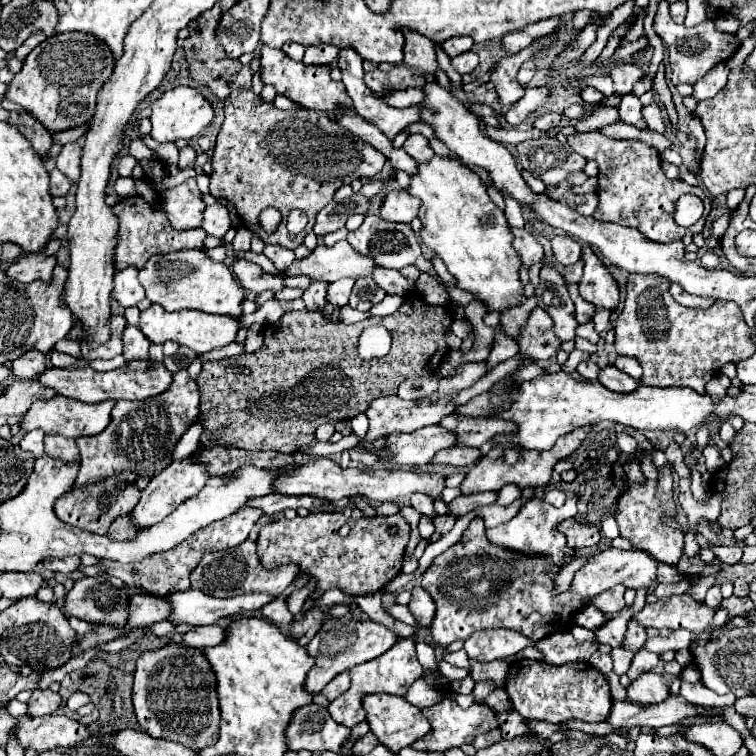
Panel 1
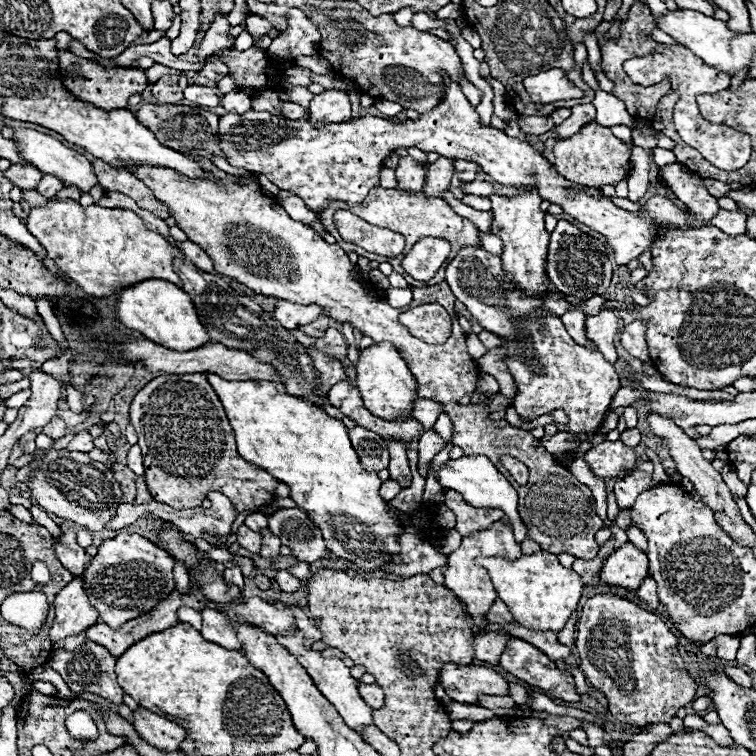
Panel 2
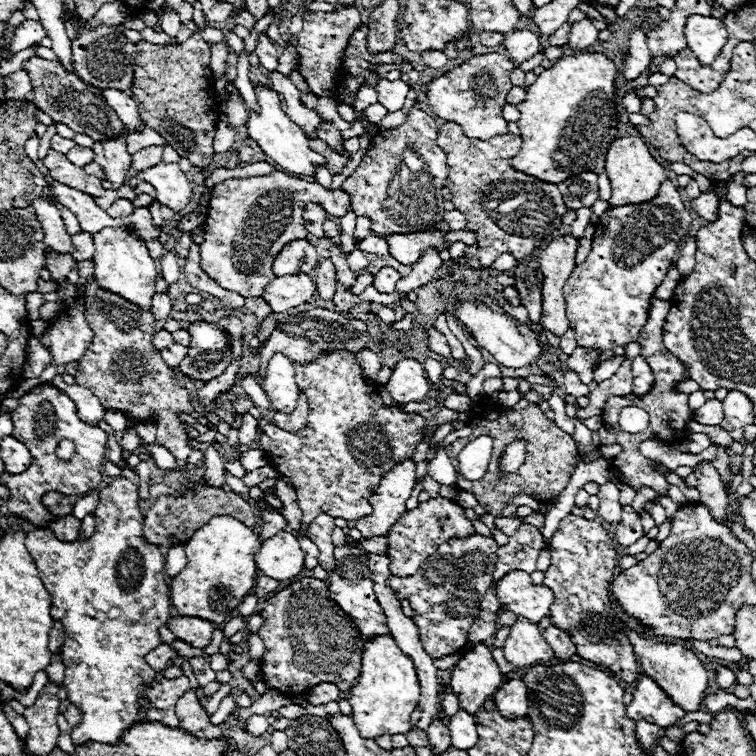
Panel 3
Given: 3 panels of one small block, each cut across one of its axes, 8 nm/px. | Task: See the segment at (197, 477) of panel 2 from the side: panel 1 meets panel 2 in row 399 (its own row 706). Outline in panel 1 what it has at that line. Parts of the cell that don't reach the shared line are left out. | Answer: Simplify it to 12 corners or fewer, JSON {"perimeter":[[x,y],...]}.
{"perimeter":[[202,650],[144,652],[134,712],[144,732],[190,750],[218,740]]}

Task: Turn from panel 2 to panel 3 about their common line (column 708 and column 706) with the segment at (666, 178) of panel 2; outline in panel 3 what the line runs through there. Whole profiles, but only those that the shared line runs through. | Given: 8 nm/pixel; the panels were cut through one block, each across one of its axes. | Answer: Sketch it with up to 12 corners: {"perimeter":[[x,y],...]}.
{"perimeter":[[714,190],[698,196],[692,210],[704,220],[718,218],[718,198]]}

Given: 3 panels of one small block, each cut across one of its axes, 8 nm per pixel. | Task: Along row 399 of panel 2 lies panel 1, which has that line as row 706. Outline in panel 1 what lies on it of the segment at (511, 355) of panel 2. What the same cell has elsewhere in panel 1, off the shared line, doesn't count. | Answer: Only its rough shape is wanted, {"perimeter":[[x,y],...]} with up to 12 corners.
{"perimeter":[[514,660],[506,692],[528,720],[606,722],[608,680],[588,662]]}

